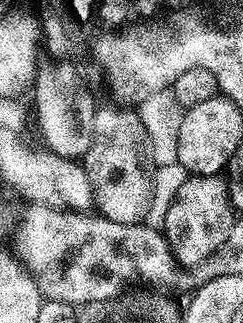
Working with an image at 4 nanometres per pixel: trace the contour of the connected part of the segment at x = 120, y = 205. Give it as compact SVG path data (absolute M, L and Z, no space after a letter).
M121 104L112 105L101 106L93 114L89 153L83 159L83 167L89 175L89 183L93 185L93 204L96 213L107 220L115 220L115 224L131 224L146 217L144 214L149 208L149 197L153 194L153 182L149 179L148 168L145 167L145 133L136 109L126 108Z

